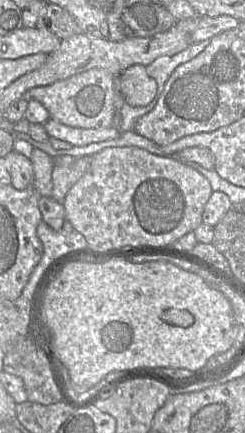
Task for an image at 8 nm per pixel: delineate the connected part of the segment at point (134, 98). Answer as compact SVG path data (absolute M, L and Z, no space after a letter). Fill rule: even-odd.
M132 65L120 74L119 90L127 104L143 107L155 97L157 84L147 75L145 66Z

